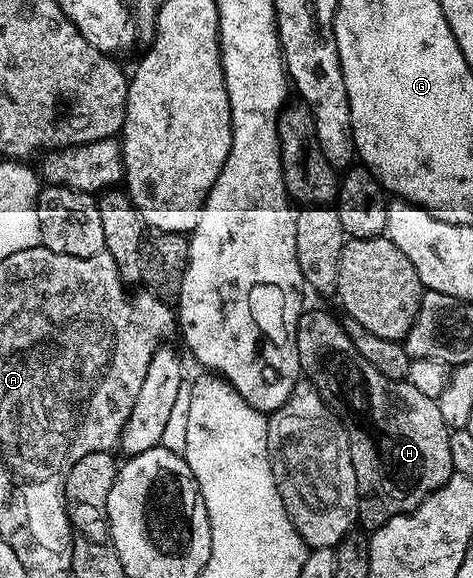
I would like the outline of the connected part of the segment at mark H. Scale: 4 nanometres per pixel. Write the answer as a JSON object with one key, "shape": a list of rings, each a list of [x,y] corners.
{"shape":[[[322,308],[303,311],[296,326],[296,350],[302,372],[317,372],[324,378],[321,394],[327,402],[346,400],[344,423],[350,433],[352,470],[356,470],[358,486],[358,524],[373,530],[384,526],[392,518],[412,511],[425,496],[431,496],[448,478],[455,475],[450,450],[451,429],[447,428],[440,414],[435,397],[420,394],[416,386],[401,380],[386,378],[362,358],[352,344],[352,339],[342,329],[341,321]]]}

